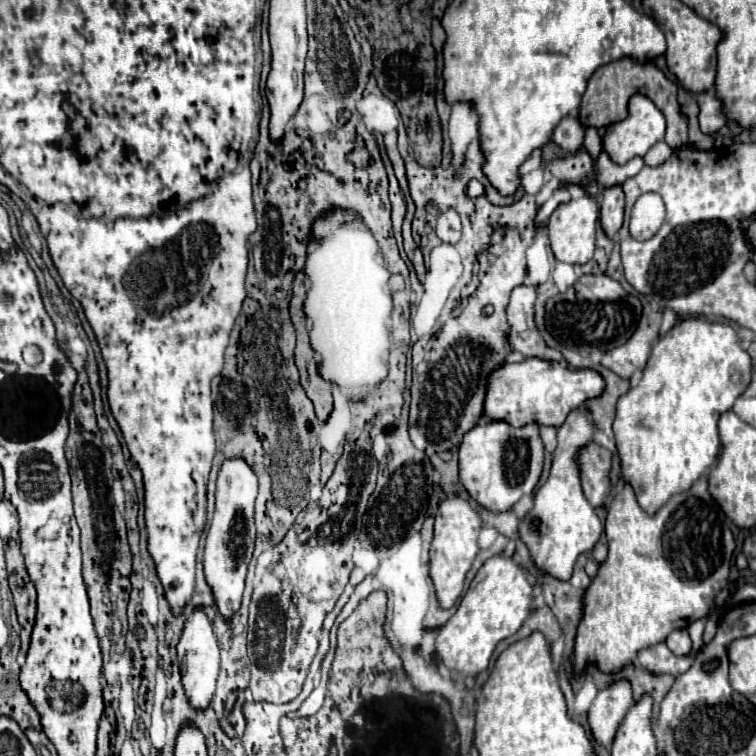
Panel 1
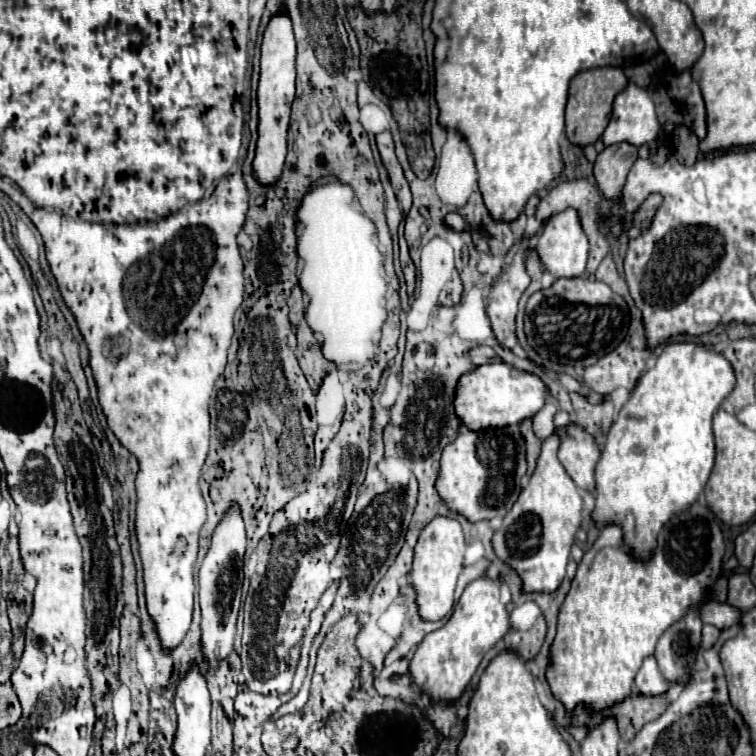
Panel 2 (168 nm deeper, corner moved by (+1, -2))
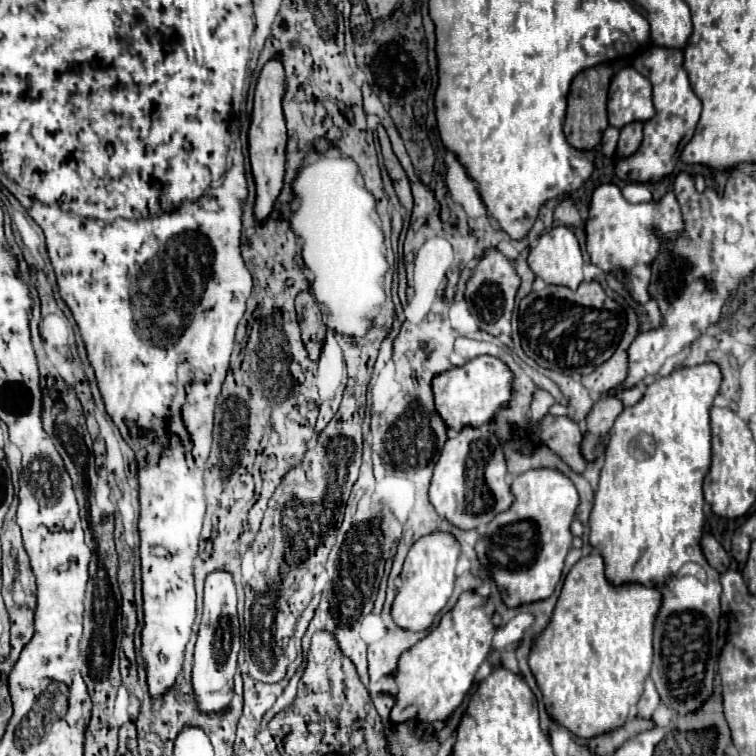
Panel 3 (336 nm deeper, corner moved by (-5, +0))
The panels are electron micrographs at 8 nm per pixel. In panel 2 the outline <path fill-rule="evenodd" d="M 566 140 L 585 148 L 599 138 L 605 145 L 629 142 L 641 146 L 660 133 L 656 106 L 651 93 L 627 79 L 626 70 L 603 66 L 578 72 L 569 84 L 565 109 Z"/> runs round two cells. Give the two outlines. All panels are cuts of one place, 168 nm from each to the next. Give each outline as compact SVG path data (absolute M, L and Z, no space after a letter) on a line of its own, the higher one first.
M603 66L578 72L569 84L566 103L566 140L572 145L585 148L594 145L609 124L612 103L626 85L628 85L626 70Z
M629 81L614 98L609 124L601 136L603 143L629 142L639 147L652 142L659 133L656 106L651 93Z

